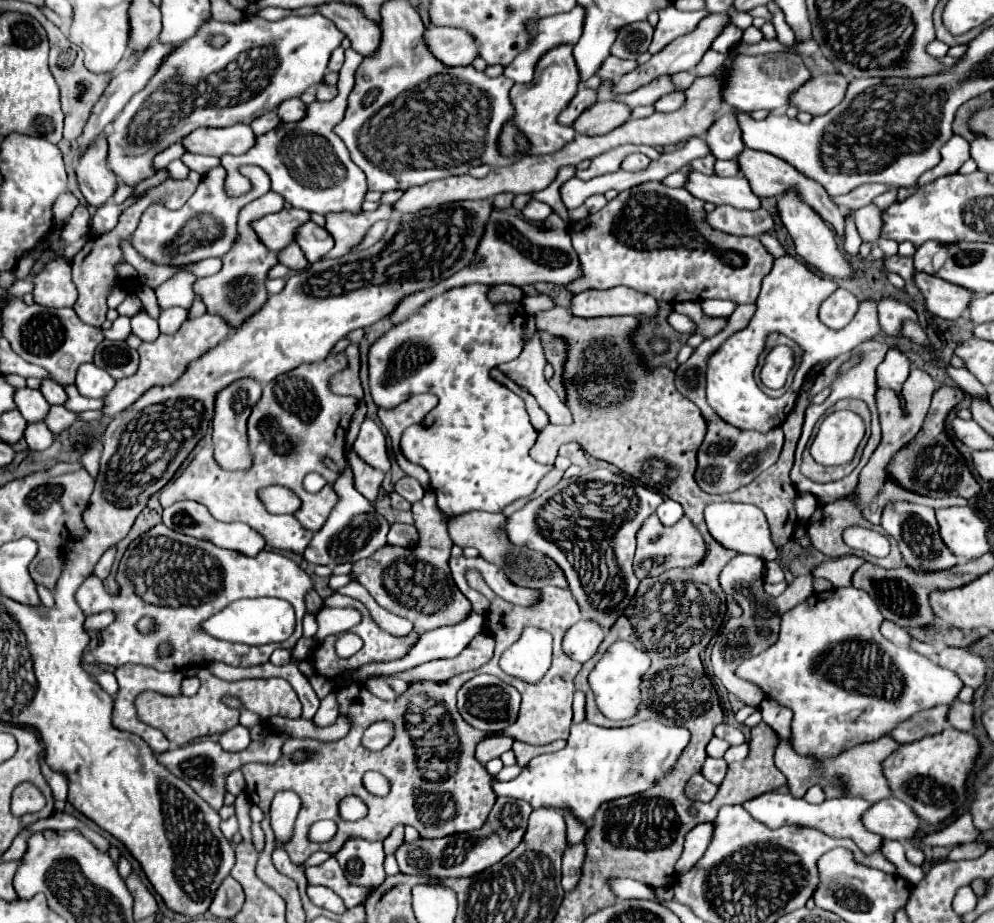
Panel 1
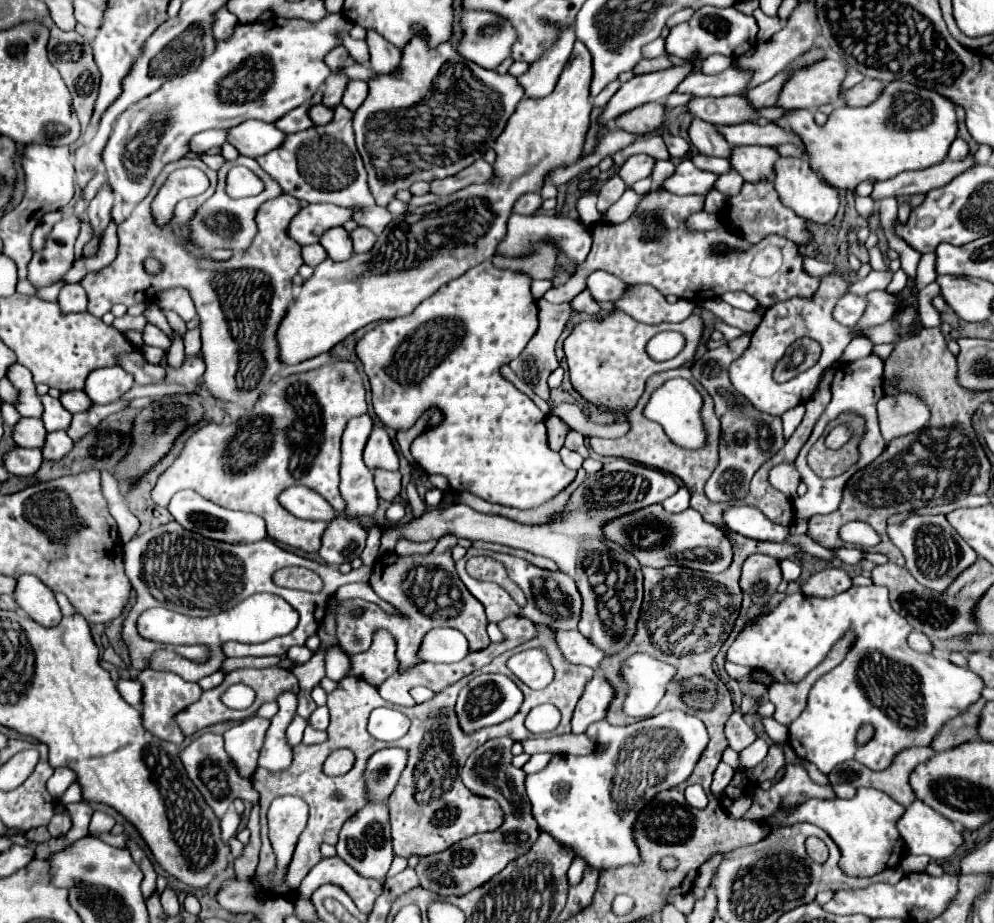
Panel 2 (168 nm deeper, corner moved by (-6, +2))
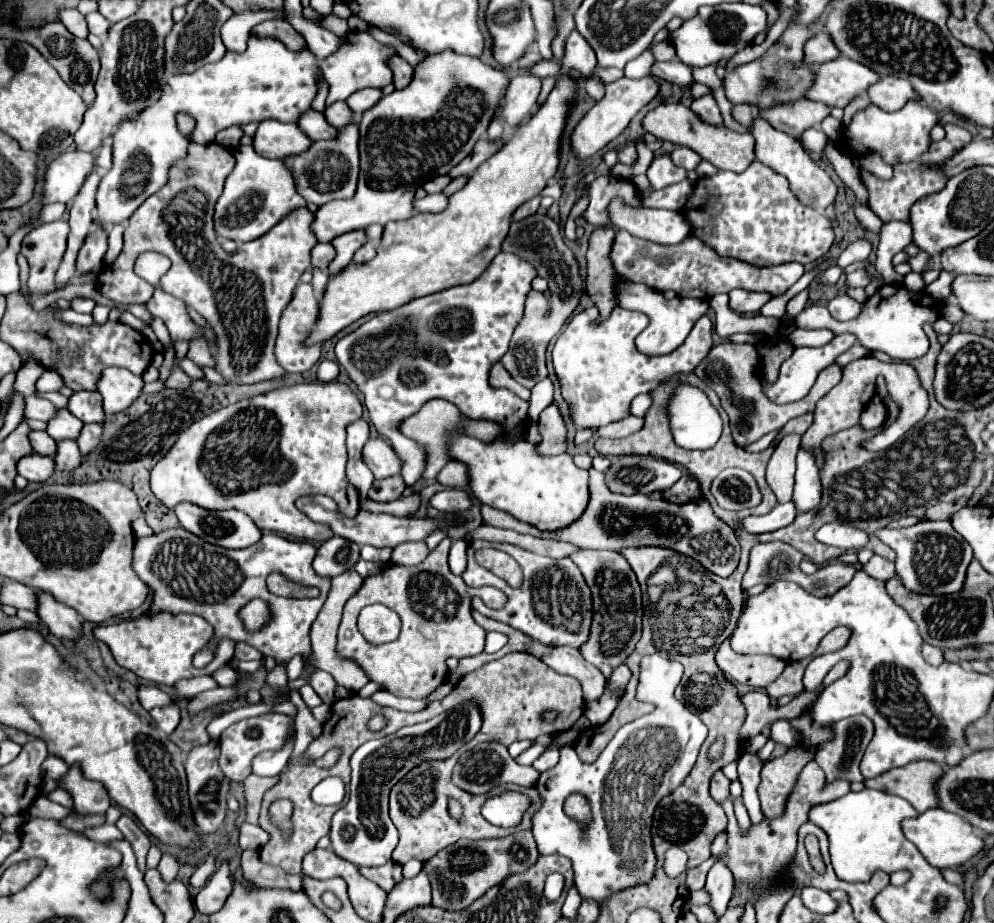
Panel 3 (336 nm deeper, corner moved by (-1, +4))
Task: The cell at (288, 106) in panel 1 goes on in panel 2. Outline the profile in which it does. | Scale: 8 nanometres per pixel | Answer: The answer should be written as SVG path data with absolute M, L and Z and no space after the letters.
M316 104L316 106L310 108L310 118L316 124L328 124L334 118L334 108L326 108L322 104Z

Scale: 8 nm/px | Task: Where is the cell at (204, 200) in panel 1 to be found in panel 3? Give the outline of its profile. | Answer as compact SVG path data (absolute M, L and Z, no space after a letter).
M237 146L233 156L235 168L227 176L223 194L215 204L213 226L219 236L241 244L263 236L267 230L271 230L271 226L279 222L279 218L291 212L291 208L305 206L305 200L295 192L293 178L287 168L283 168L281 160L257 156L251 146Z

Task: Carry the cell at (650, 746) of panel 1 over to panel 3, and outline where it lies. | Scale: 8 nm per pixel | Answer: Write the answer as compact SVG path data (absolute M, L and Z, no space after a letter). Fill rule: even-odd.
M675 696L659 698L659 706L655 712L627 722L617 730L607 748L599 754L593 764L585 764L579 760L573 748L561 748L559 764L547 772L543 772L535 784L541 794L541 808L533 814L533 836L537 840L537 848L541 854L559 854L567 856L573 862L575 886L583 898L595 898L603 902L609 894L619 888L627 888L631 884L643 884L653 876L655 854L651 848L651 814L659 800L671 794L691 772L699 748L707 738L707 726L691 714ZM569 794L583 794L591 806L591 822L581 824L569 818L563 810L563 804Z

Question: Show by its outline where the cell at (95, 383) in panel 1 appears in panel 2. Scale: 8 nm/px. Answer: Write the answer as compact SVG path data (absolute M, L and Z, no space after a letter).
M120 366L98 368L86 380L86 394L94 404L110 404L120 400L134 386L132 374L122 370Z

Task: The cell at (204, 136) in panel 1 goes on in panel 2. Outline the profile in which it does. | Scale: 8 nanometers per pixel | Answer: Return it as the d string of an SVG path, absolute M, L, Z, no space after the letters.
M248 120L230 130L228 142L232 142L240 154L258 158L268 154L274 148L280 148L284 138L286 138L286 132L278 130L276 124Z

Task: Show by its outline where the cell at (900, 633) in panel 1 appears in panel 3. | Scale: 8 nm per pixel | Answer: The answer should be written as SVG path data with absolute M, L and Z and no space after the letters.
M923 644L921 654L923 654L923 658L925 658L929 664L941 664L941 662L943 662L943 652L941 652L941 648L935 648L935 646L931 646L931 644Z

